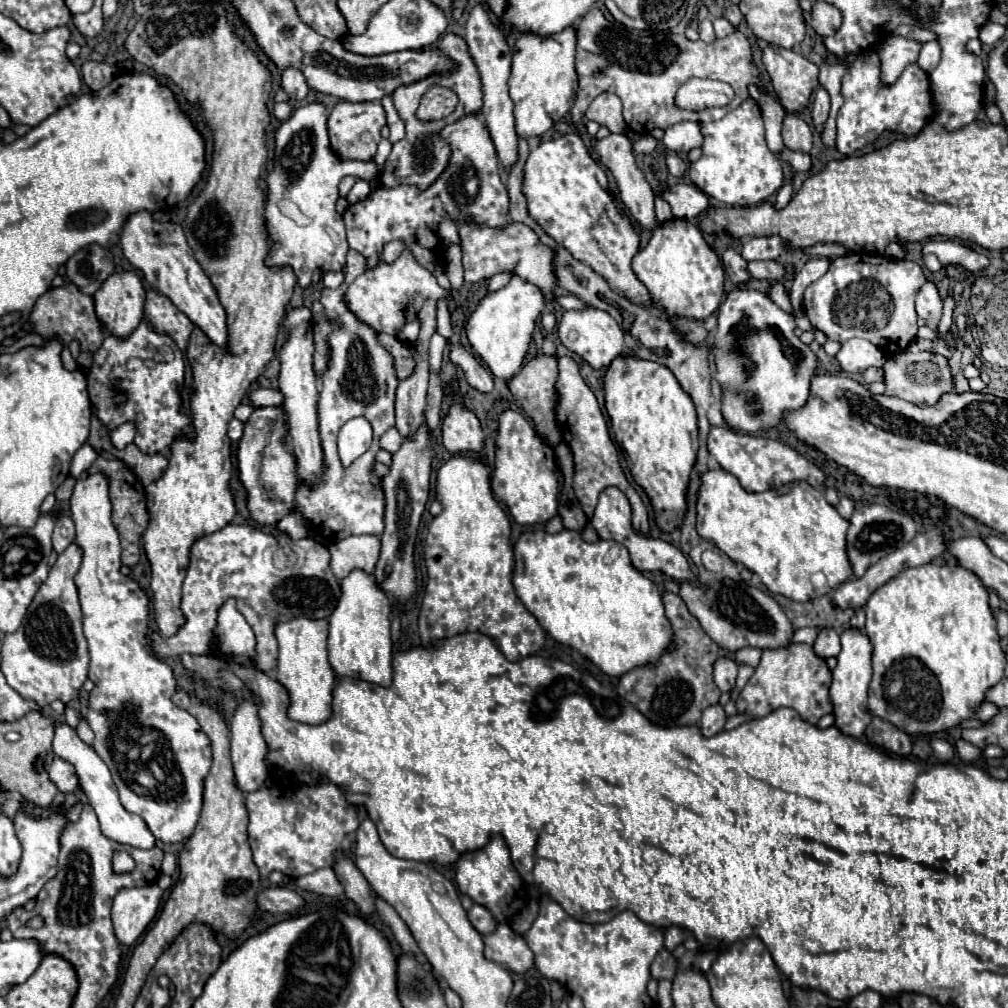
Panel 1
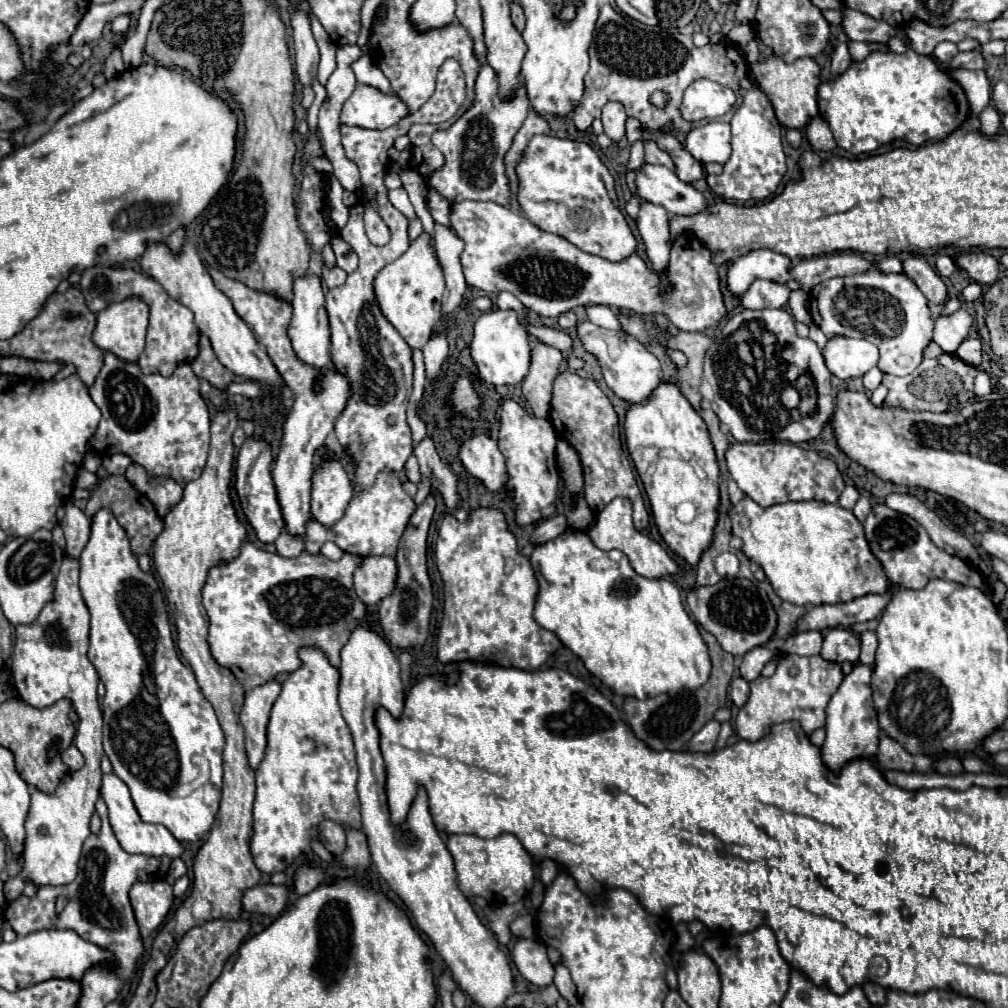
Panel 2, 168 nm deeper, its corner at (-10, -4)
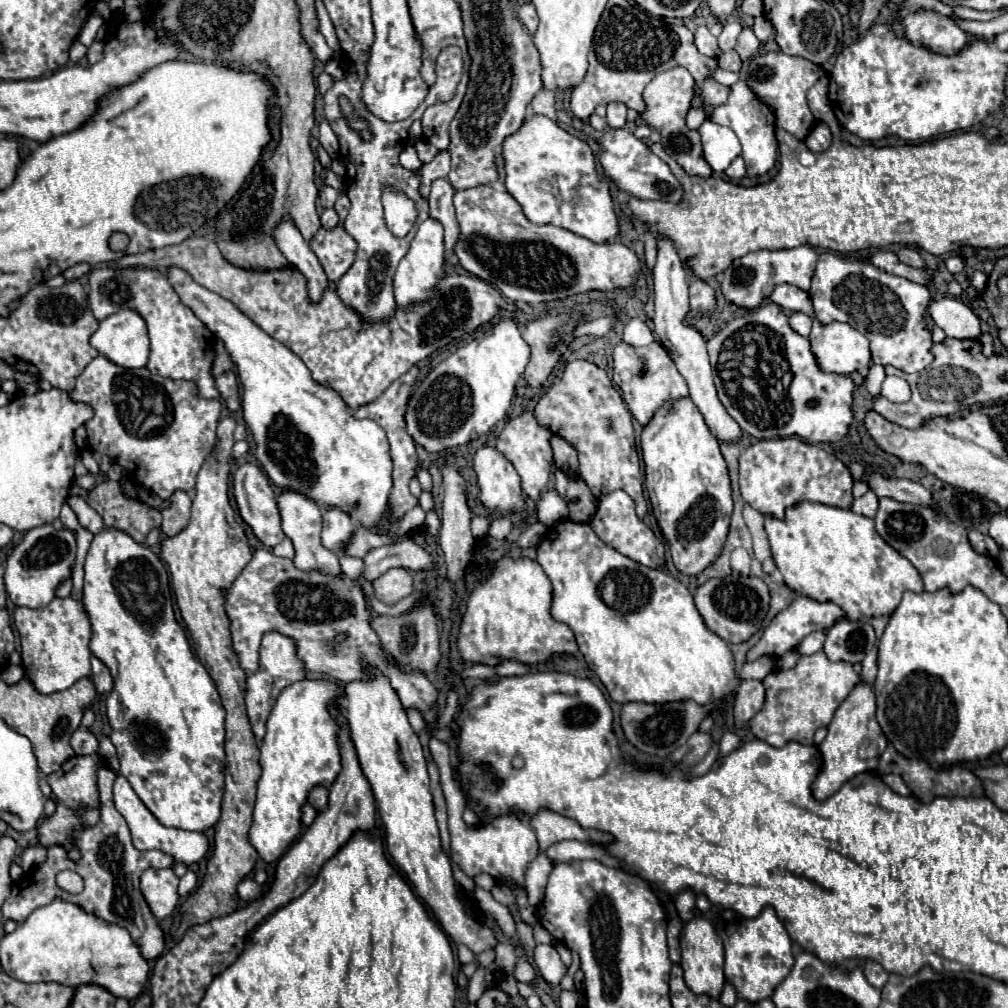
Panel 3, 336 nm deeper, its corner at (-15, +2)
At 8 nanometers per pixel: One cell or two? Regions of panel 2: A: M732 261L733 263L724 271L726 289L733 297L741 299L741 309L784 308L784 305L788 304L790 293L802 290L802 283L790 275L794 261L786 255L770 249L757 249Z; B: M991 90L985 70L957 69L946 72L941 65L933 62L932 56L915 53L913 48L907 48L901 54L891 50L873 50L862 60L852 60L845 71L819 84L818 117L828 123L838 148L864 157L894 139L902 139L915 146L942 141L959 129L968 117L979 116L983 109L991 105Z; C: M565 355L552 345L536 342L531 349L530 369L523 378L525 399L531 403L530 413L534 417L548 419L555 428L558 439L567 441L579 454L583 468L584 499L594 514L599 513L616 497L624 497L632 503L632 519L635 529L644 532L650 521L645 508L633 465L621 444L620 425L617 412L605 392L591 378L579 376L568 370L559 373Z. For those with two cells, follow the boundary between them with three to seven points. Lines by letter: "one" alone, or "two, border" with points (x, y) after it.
A: two, border (792, 291), (781, 283), (758, 278), (740, 298)
B: two, border (948, 72), (963, 90), (968, 102), (970, 115)
C: two, border (558, 372), (553, 380), (548, 418)

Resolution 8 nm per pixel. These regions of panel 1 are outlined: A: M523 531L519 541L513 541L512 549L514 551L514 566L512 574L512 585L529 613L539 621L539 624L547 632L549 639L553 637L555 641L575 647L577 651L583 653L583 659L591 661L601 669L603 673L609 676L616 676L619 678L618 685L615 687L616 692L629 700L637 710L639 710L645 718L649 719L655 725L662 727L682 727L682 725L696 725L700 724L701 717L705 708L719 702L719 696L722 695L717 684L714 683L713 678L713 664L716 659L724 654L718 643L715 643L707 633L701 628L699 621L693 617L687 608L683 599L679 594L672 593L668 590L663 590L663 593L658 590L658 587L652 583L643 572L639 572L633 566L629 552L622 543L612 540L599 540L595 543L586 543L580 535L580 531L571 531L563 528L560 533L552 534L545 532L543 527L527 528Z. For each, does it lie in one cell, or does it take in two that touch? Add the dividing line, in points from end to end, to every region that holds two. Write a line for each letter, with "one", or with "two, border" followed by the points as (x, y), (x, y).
A: two, border (662, 593), (664, 615), (671, 628), (670, 646), (656, 659), (627, 670), (619, 678)

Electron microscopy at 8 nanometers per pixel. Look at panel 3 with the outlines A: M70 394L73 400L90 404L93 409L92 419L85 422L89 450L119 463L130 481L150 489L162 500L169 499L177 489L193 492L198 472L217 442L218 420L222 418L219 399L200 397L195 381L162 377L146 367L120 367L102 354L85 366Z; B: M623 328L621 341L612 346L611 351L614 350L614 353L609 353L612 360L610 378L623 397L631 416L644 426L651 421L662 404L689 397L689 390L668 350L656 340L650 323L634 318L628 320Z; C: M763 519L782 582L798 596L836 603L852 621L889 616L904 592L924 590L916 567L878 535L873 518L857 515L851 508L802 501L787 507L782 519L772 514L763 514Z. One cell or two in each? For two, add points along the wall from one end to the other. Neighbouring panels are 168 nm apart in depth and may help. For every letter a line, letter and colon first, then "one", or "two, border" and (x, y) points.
A: one
B: two, border (655, 338), (652, 342), (637, 347), (621, 341)
C: one

